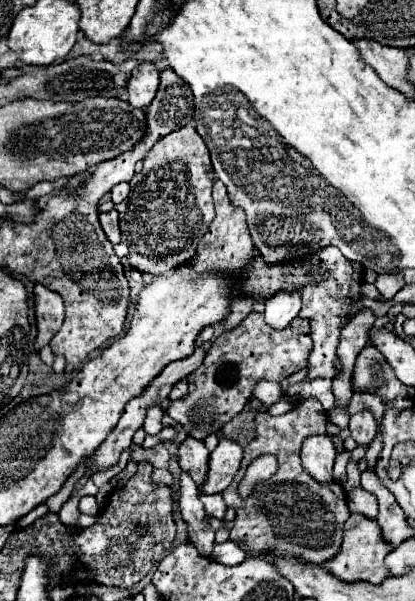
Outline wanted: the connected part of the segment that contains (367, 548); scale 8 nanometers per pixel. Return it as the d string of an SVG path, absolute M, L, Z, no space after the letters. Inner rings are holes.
M352 514L344 524L344 542L342 542L340 552L332 560L322 564L322 568L326 568L330 574L334 574L336 578L342 578L346 582L366 580L366 582L372 582L372 584L382 584L382 580L386 576L390 576L390 572L386 570L384 558L392 548L394 546L390 546L382 538L382 530L378 530L376 520L370 520L370 518L360 516L360 514Z

